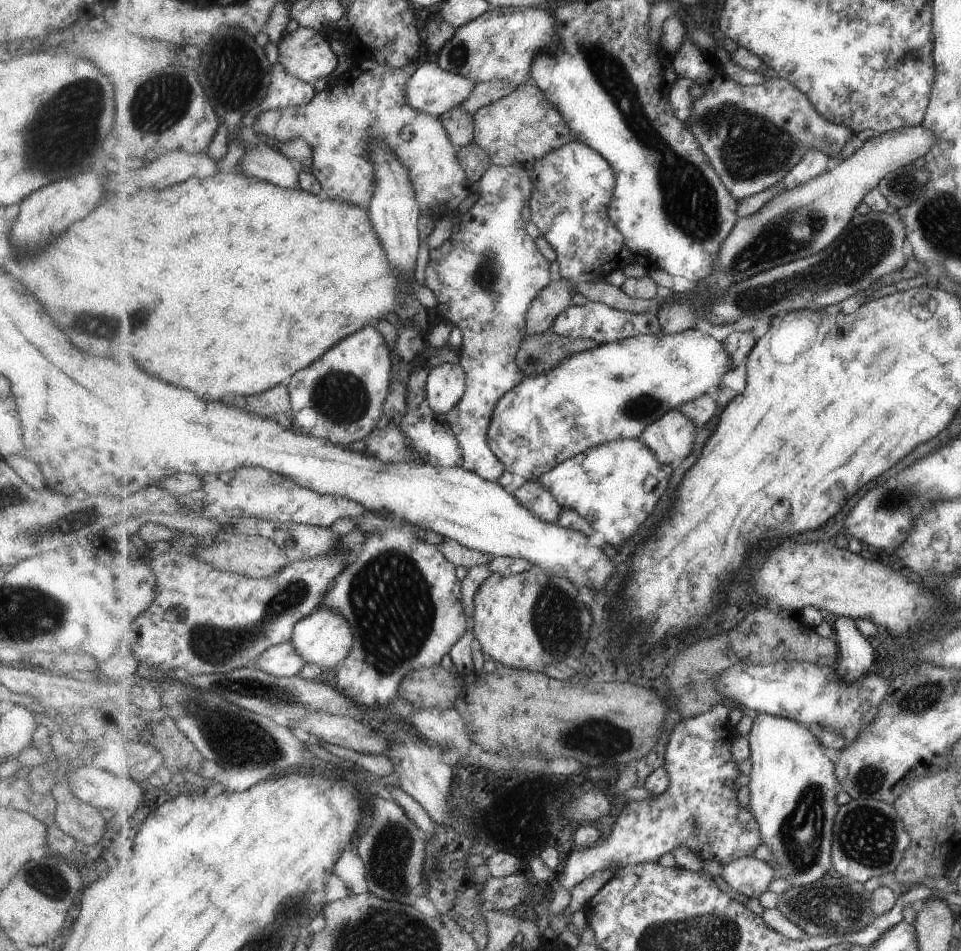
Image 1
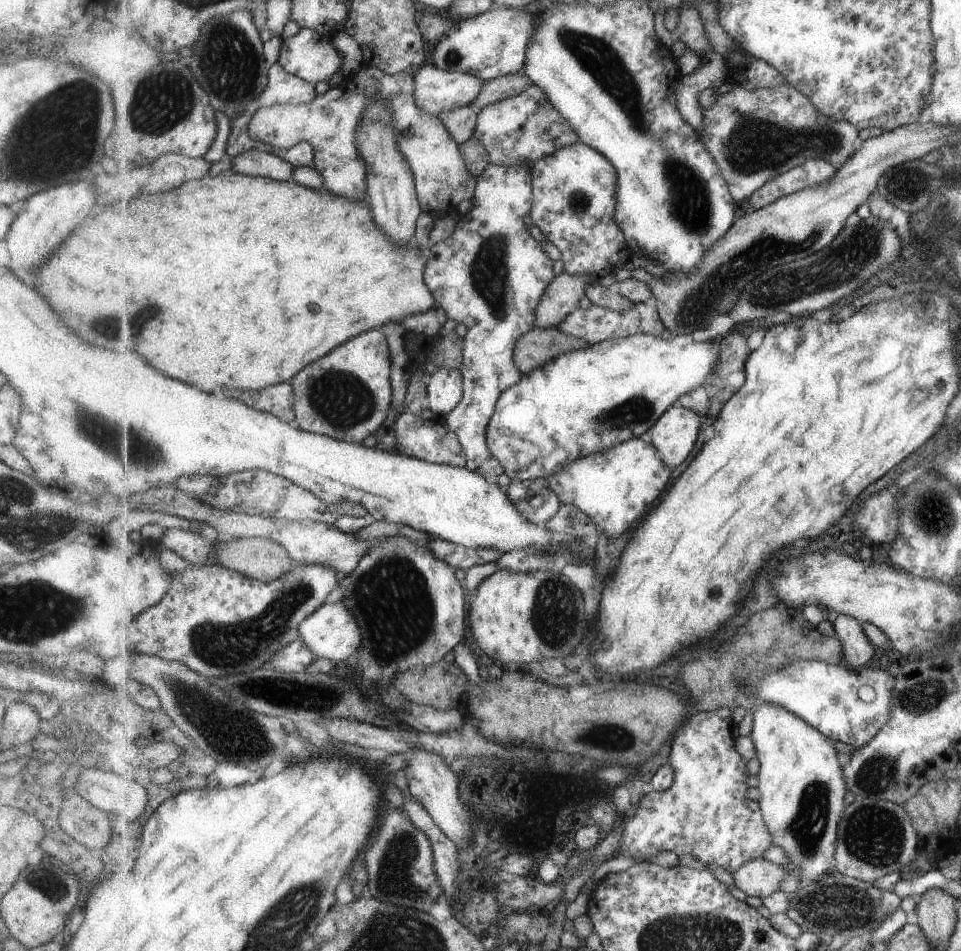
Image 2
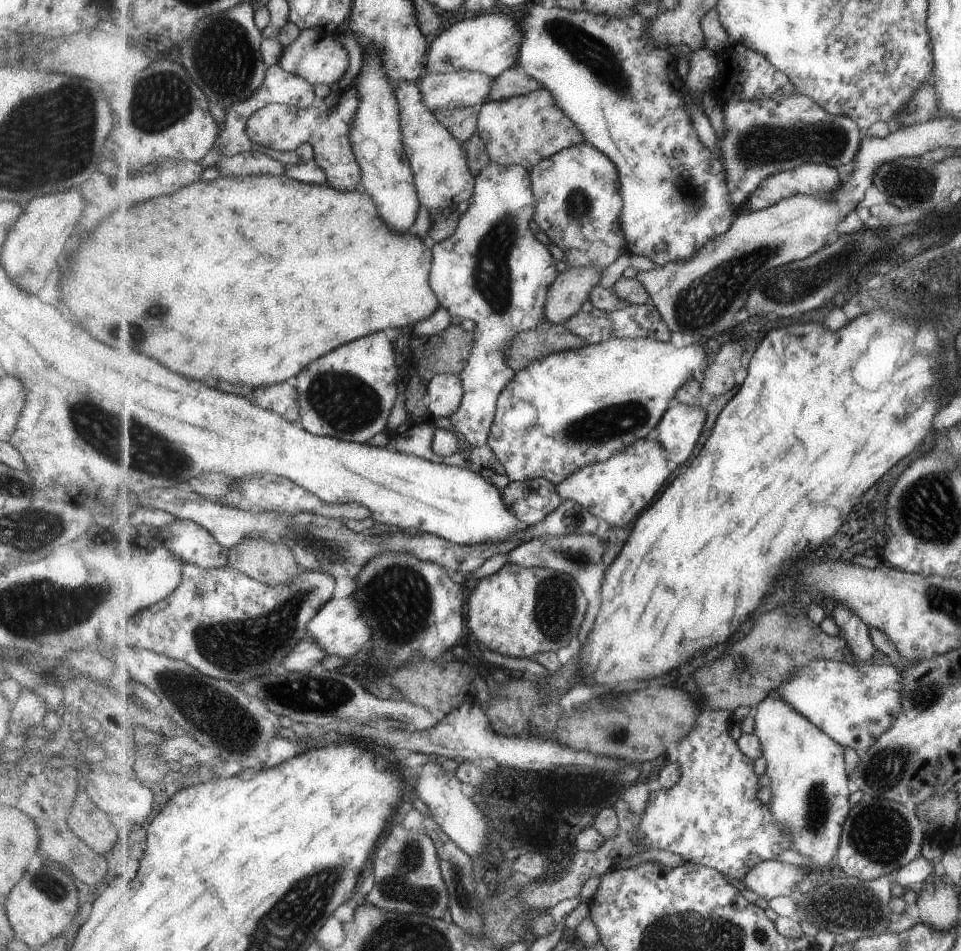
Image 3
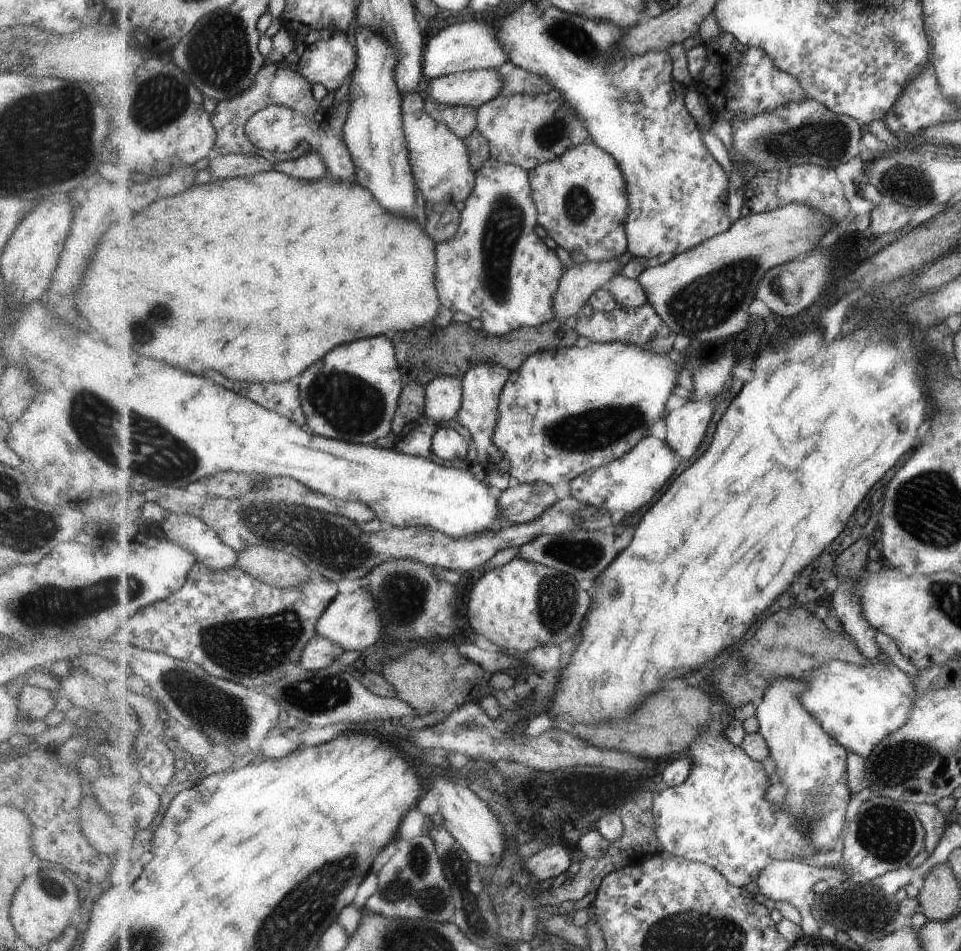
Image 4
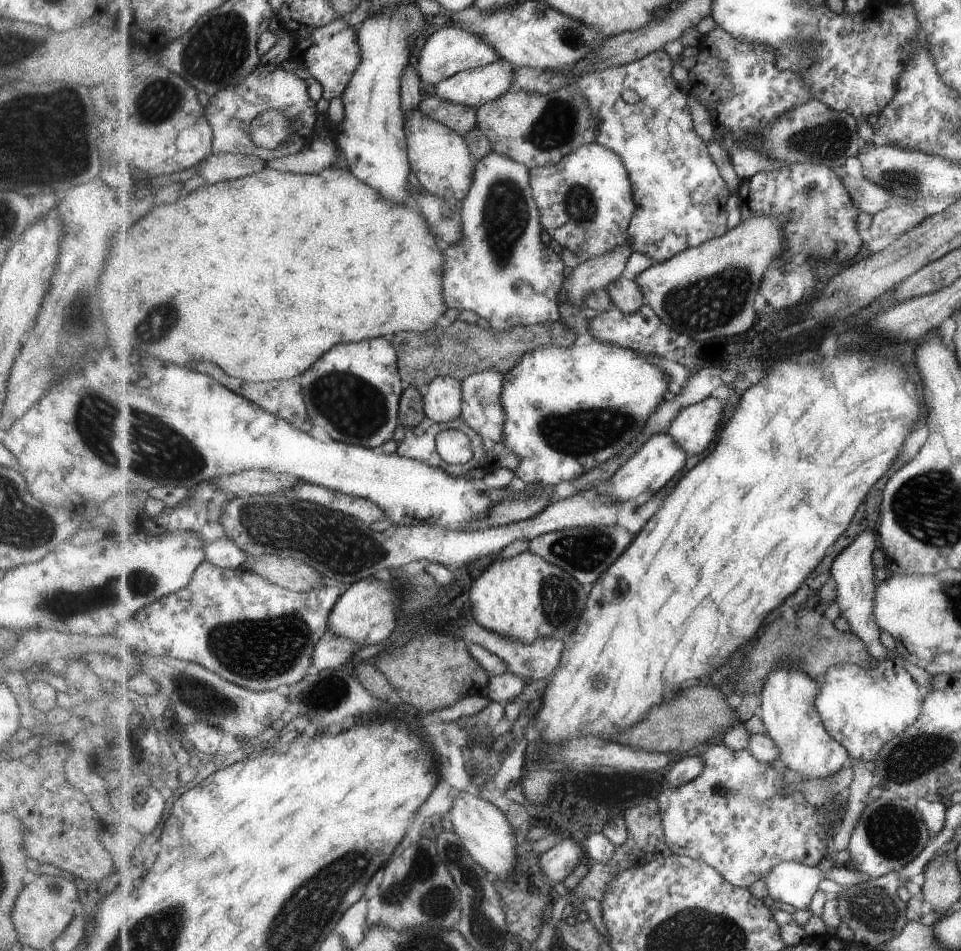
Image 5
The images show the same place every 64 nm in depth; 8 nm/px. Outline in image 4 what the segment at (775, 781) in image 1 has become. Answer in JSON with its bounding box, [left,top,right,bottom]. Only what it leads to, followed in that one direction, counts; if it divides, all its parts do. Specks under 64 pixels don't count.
[755,677,851,852]

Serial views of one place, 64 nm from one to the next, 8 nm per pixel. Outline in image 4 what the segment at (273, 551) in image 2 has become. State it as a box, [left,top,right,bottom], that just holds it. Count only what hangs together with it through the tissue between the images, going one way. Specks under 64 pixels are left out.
[237,546,311,589]

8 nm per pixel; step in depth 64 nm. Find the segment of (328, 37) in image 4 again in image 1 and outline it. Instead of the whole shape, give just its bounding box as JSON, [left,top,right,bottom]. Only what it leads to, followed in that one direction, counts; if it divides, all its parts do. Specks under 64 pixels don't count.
[279,26,339,84]

